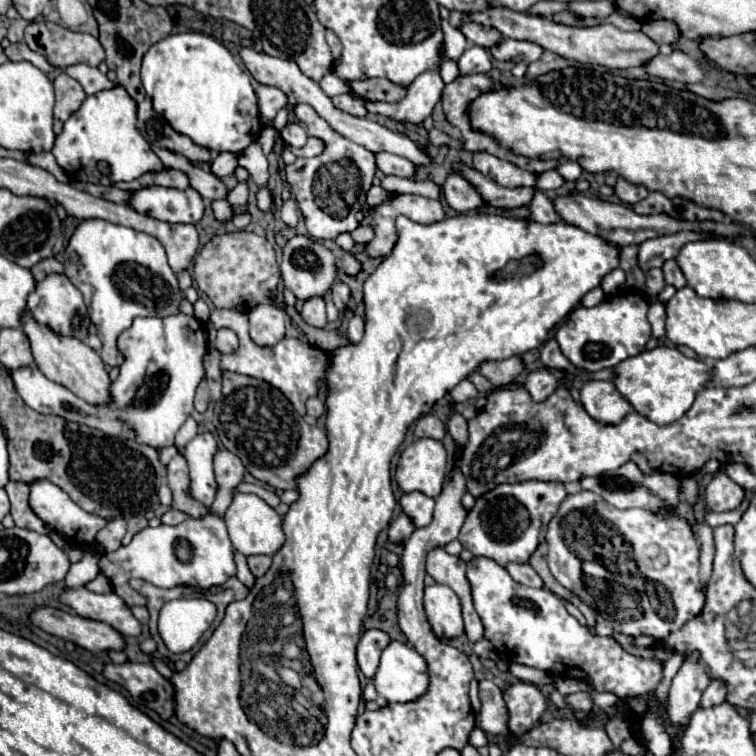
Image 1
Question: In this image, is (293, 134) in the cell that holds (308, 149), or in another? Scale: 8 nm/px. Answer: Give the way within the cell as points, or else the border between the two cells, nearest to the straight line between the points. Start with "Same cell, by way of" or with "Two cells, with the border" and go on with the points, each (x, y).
Two cells, with the border (284, 143), (300, 148), (306, 144), (308, 137)

